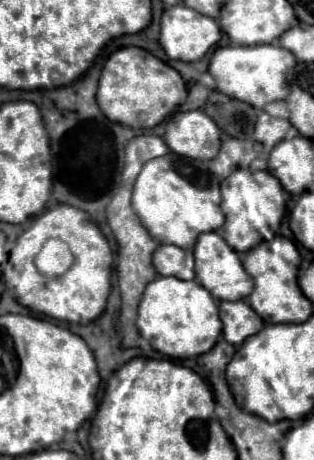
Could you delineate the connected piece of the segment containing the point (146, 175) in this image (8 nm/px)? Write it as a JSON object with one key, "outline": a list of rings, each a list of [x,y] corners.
{"outline":[[[153,158],[149,162],[143,164],[143,170],[139,172],[137,180],[133,182],[133,212],[139,216],[143,228],[161,244],[169,242],[181,248],[193,248],[199,234],[203,232],[213,232],[223,224],[223,212],[221,212],[221,192],[219,192],[219,184],[211,184],[211,186],[195,186],[191,184],[185,176],[181,176],[179,172],[175,172],[169,164],[167,158]]]}

